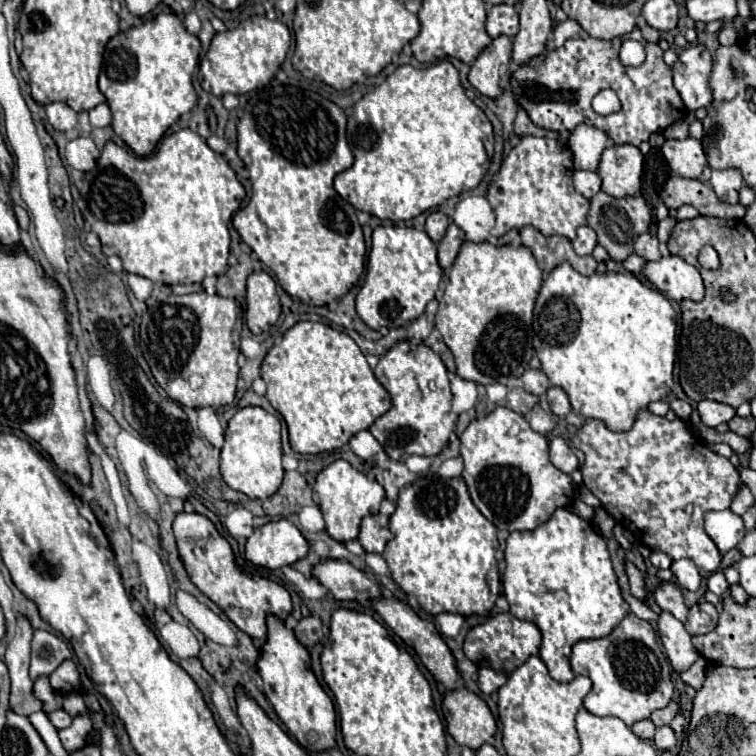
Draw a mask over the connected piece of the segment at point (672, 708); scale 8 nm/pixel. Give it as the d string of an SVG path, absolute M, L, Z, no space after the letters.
M670 701L666 707L656 709L656 711L650 715L650 721L652 721L656 727L660 727L660 725L670 725L670 721L676 717L676 713L678 713L678 705L676 705L674 701Z

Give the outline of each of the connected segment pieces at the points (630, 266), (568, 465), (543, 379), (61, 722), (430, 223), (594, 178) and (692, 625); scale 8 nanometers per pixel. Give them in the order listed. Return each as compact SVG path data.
M630 255L630 259L626 259L626 263L624 263L624 269L630 271L630 273L634 273L634 275L640 275L640 271L642 271L644 265L646 265L646 261L642 257Z
M554 437L550 441L550 461L556 469L560 469L564 473L572 473L574 469L578 469L578 459L562 437Z
M526 369L520 379L522 379L522 387L532 395L544 395L550 387L548 377L540 369Z
M58 709L58 711L52 711L50 715L50 721L52 721L52 725L56 727L56 729L64 729L64 727L70 727L70 723L72 723L72 717L64 711L64 709Z
M434 211L434 213L430 213L430 215L426 217L426 233L430 235L430 239L432 239L434 243L438 243L438 241L444 237L448 225L450 225L450 217L446 217L446 215L440 213L440 211Z
M576 171L574 173L574 187L578 193L582 193L586 199L596 195L600 191L600 177L594 171Z
M700 601L690 607L688 619L686 619L686 631L690 635L704 635L710 633L718 625L718 611L712 603Z

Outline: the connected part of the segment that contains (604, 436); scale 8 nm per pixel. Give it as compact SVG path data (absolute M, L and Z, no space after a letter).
M640 411L632 429L616 433L602 421L588 419L586 425L572 437L572 445L584 453L584 463L580 465L584 485L600 499L602 507L614 517L616 523L632 531L638 541L644 541L656 551L668 553L672 559L692 559L702 577L708 577L718 569L722 555L714 541L706 535L702 515L710 509L722 511L730 507L730 501L740 487L740 475L726 457L708 451L702 439L692 433L688 421L668 421L666 417Z

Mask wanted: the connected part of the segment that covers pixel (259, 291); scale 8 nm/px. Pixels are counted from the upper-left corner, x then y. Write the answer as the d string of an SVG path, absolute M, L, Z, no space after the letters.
M256 271L248 277L246 299L246 323L252 333L270 329L280 317L280 301L276 295L276 283L266 271Z

